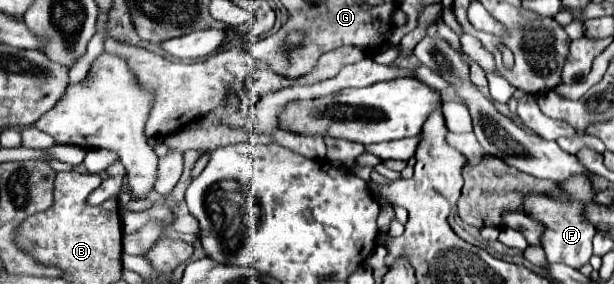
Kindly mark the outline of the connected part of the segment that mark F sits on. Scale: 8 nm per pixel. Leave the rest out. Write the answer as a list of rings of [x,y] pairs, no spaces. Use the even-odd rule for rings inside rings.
[[[572,175],[570,179],[560,183],[560,193],[566,195],[566,199],[558,199],[558,195],[526,195],[522,203],[522,211],[540,221],[544,225],[542,233],[542,247],[546,251],[546,257],[550,263],[564,263],[568,267],[582,267],[592,257],[592,237],[596,235],[596,227],[586,219],[584,211],[588,205],[594,203],[594,189],[590,179],[584,175]]]

